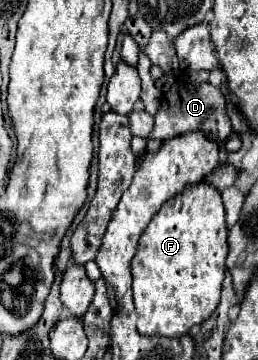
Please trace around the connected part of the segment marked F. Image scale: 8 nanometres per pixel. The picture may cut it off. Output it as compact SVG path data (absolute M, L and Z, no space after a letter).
M200 181L168 199L144 229L132 259L132 293L138 331L144 335L180 337L216 309L228 253L226 211L220 191Z

